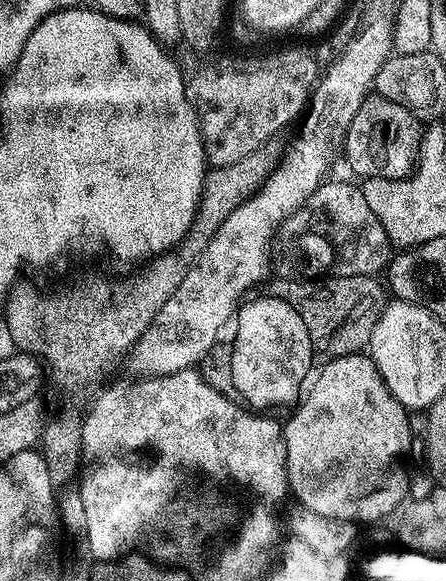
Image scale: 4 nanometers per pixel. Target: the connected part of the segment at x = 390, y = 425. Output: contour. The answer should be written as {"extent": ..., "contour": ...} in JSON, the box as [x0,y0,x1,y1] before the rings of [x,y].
{"extent":[283,355,413,526],"contour":[[[370,355],[339,356],[336,360],[326,361],[322,366],[324,368],[319,373],[314,373],[305,395],[295,408],[299,409],[292,414],[291,421],[286,421],[283,430],[287,443],[289,492],[294,499],[295,496],[299,499],[296,501],[302,507],[317,514],[325,514],[325,518],[354,520],[366,526],[370,520],[385,519],[408,499],[403,455],[413,443],[409,430],[409,412],[383,385],[381,374]]]}

